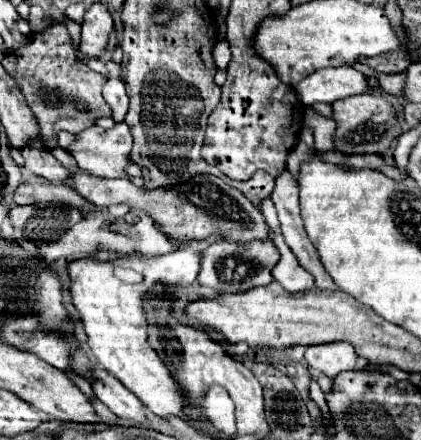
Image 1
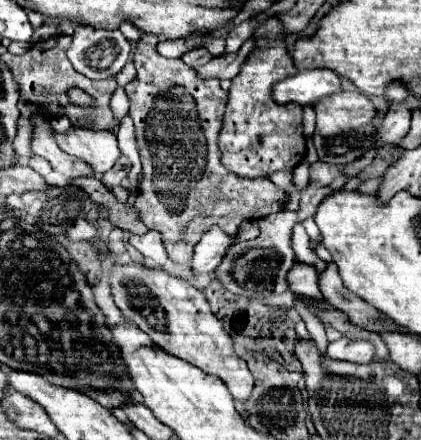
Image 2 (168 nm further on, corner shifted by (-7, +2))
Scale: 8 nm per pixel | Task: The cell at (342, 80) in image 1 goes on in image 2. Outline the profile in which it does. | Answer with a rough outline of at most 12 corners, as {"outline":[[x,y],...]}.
{"outline":[[332,69],[298,71],[276,83],[274,99],[309,105],[338,91]]}

